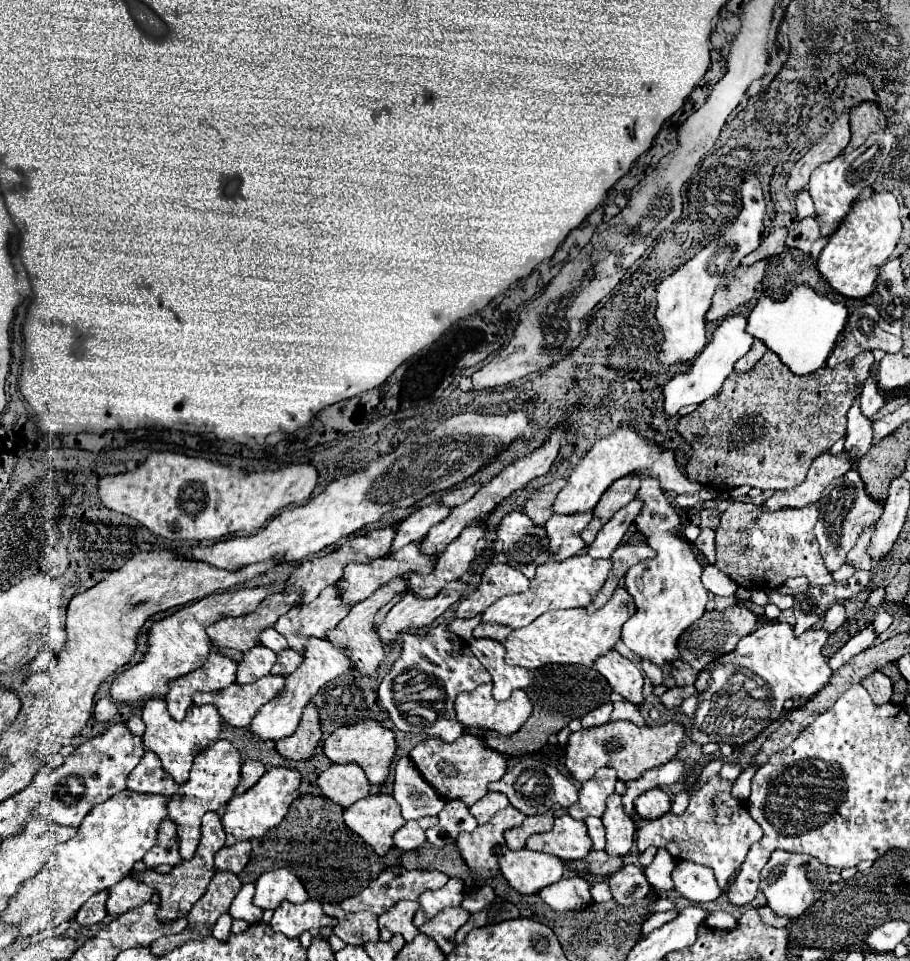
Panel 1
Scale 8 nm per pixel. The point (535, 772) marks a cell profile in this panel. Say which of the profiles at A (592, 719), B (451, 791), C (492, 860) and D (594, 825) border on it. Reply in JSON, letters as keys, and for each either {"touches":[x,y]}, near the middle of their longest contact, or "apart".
{"A":"apart","B":{"touches":[496,780]},"C":{"touches":[517,809]},"D":"apart"}

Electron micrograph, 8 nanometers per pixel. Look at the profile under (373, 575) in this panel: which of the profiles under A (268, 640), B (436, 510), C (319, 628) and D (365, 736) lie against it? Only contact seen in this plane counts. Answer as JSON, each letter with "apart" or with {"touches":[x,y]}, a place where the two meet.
{"A":"apart","B":{"touches":[402,547]},"C":{"touches":[339,597]},"D":"apart"}

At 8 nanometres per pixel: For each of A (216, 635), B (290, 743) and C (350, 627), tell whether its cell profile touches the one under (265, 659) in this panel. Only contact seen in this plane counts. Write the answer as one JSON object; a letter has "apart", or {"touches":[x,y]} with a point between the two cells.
{"A":{"touches":[251,648]},"B":"apart","C":"apart"}

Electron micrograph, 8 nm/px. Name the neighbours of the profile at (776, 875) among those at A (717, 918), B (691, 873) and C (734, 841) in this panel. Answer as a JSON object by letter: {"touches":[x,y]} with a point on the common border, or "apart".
{"A":"apart","B":"apart","C":"apart"}

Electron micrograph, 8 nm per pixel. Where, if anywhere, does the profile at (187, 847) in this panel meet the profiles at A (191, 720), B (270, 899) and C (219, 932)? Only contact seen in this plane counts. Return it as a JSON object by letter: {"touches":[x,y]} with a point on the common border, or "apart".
{"A":{"touches":[194,759]},"B":"apart","C":"apart"}

